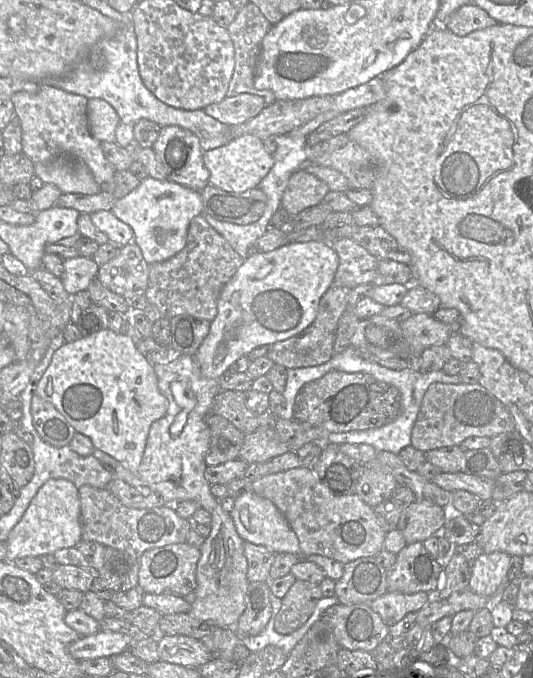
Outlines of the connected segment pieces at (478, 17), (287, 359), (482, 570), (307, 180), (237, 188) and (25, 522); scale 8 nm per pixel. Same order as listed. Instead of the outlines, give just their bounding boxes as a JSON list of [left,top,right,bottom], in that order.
[[441,2,498,36],[267,324,335,369],[469,552,511,597],[281,170,328,217],[203,135,274,193],[4,479,81,561]]

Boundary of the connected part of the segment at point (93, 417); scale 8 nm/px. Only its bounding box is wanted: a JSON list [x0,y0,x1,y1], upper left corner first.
[35,328,168,473]

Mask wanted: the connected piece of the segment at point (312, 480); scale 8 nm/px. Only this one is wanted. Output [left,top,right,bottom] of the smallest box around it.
[251,467,387,564]

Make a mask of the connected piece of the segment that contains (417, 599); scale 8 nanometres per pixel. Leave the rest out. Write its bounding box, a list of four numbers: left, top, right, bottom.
[363,591,434,626]

